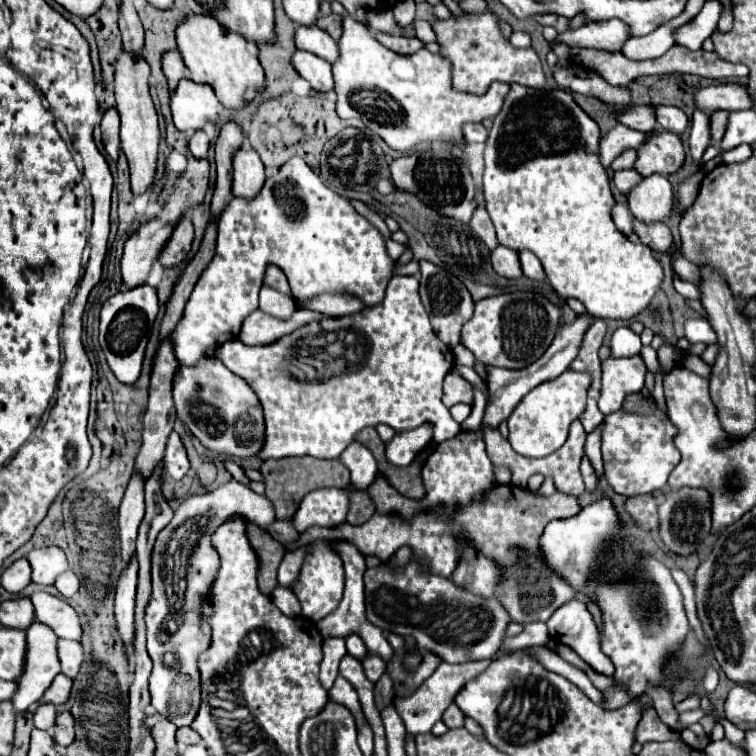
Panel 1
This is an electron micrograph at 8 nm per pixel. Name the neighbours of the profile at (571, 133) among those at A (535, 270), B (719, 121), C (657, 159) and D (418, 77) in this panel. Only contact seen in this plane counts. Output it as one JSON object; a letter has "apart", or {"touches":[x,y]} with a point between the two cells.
{"A":{"touches":[538,260]},"B":"apart","C":"apart","D":{"touches":[502,103]}}

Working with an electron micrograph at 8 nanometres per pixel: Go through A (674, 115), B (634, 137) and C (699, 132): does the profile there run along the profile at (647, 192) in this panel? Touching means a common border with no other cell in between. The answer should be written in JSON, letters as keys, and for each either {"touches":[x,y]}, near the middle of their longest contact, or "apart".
{"A":"apart","B":"apart","C":"apart"}

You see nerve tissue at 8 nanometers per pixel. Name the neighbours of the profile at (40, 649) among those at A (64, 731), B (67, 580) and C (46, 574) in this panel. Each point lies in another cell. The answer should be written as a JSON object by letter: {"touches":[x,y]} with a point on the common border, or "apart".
{"A":"apart","B":"apart","C":"apart"}

